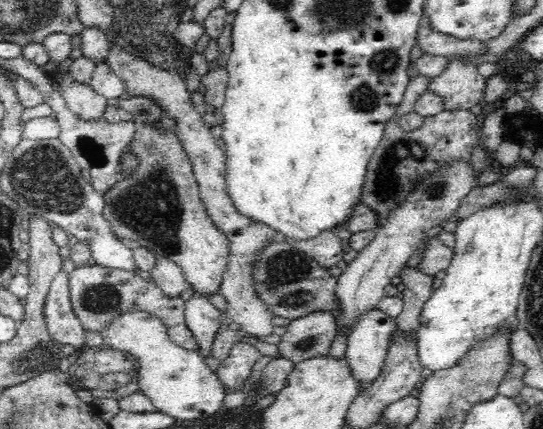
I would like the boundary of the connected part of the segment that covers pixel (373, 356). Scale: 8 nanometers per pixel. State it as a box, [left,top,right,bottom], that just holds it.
[345,307,398,395]

